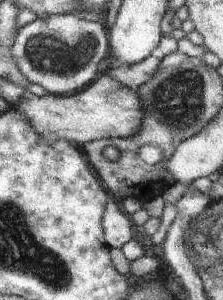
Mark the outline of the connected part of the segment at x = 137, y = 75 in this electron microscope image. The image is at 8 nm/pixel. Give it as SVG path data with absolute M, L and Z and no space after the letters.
M156 54L141 63L120 65L119 67L109 66L106 73L128 88L137 89L152 80L155 72L159 71L161 60L162 56Z

